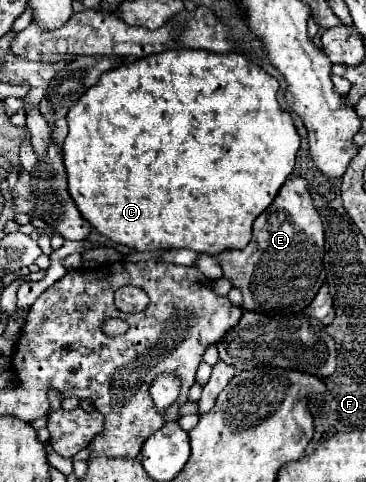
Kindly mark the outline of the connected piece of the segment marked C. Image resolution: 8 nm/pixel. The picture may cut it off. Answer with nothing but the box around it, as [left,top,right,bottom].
[62,50,300,256]

